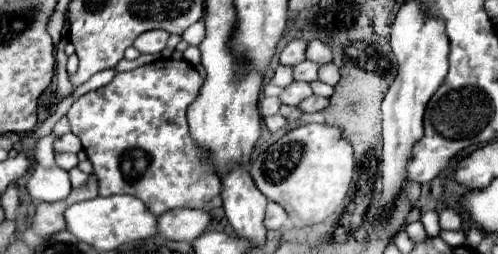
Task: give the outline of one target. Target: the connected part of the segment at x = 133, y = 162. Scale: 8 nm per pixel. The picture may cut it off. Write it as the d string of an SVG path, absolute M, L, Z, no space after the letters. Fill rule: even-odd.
M160 58L136 70L120 72L110 84L80 96L72 104L72 108L66 112L66 118L70 120L72 132L82 140L82 148L94 166L100 196L136 194L142 198L148 210L152 210L152 214L160 216L166 212L162 206L168 206L168 210L204 208L214 196L220 194L222 184L216 176L216 170L210 162L202 162L204 154L200 154L196 142L188 132L186 108L196 100L200 84L202 76L186 60Z

